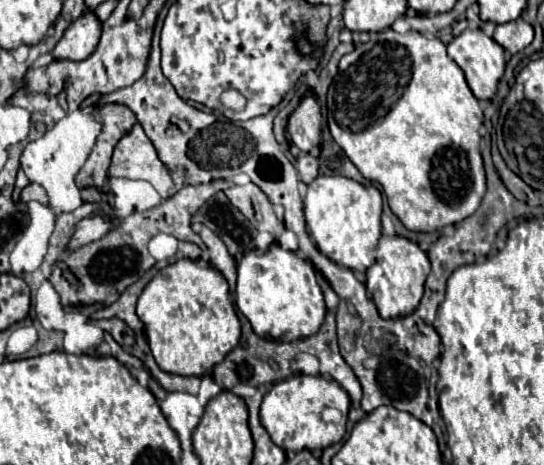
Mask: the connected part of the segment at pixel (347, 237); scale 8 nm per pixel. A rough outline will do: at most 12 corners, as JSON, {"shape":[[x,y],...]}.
{"shape":[[319,176],[303,200],[307,230],[335,264],[377,258],[381,192]]}

